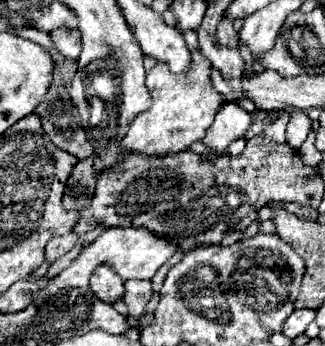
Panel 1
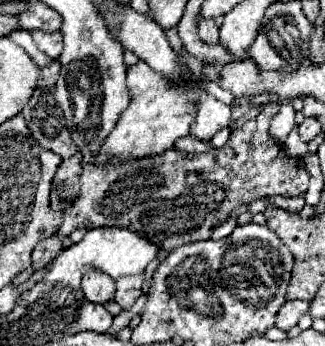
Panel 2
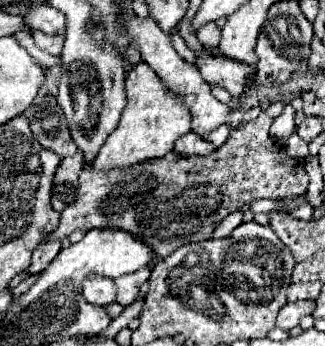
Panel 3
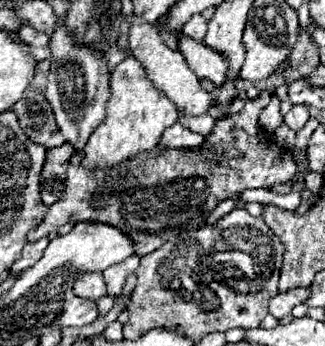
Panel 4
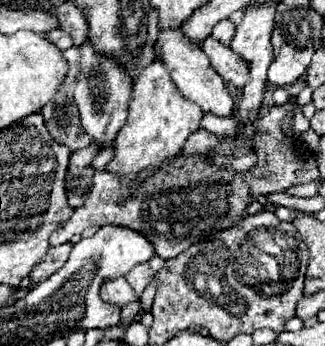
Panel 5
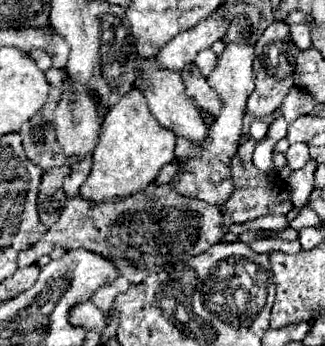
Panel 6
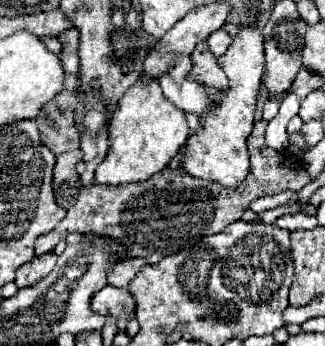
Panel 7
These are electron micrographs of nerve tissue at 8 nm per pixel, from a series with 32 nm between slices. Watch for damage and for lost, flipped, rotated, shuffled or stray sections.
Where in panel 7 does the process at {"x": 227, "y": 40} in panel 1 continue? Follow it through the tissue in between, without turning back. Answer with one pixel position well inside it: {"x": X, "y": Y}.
{"x": 218, "y": 42}

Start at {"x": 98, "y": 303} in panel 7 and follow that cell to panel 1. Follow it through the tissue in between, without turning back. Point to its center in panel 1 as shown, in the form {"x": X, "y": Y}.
{"x": 107, "y": 285}

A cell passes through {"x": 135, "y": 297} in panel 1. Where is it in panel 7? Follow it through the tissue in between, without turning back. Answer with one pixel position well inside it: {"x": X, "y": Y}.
{"x": 126, "y": 271}

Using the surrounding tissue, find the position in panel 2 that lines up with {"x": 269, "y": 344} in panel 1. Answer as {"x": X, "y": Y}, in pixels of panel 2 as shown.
{"x": 261, "y": 337}

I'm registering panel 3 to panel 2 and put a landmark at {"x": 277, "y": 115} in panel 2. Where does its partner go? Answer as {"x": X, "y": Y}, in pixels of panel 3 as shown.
{"x": 277, "y": 115}

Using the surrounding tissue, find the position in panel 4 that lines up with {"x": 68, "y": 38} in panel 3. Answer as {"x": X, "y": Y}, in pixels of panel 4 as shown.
{"x": 53, "y": 31}

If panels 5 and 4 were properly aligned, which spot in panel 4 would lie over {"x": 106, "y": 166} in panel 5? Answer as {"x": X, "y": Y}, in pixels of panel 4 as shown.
{"x": 81, "y": 163}

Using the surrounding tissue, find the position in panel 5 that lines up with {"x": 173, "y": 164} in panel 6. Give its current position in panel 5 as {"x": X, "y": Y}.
{"x": 199, "y": 137}

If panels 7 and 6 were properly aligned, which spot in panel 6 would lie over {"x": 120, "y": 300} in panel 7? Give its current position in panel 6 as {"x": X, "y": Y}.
{"x": 100, "y": 317}

